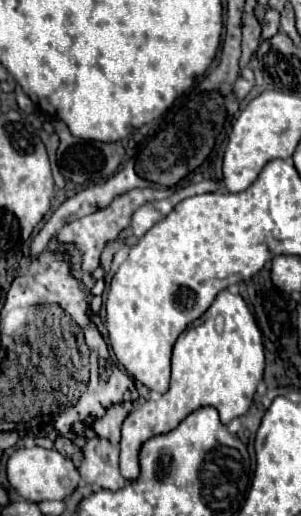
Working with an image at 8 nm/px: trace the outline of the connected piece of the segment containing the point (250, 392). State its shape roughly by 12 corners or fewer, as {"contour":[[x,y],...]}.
{"contour":[[221,291],[175,341],[169,391],[127,415],[121,475],[191,411],[245,415],[263,341],[241,295]]}

